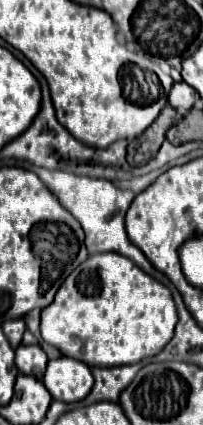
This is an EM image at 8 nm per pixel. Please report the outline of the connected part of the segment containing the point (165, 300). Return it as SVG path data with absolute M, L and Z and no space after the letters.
M115 252L93 254L61 284L55 300L41 312L41 336L53 344L61 354L81 360L89 366L123 366L135 364L143 358L159 354L173 338L177 324L177 310L167 286L139 270L129 258Z

